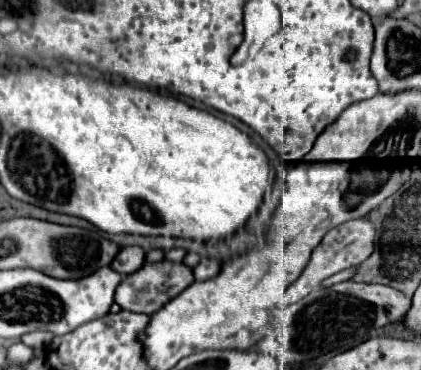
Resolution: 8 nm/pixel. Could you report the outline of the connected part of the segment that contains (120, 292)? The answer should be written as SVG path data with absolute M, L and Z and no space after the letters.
M165 259L159 261L159 263L145 263L139 271L127 275L121 281L121 285L115 291L115 303L119 303L127 311L151 315L151 313L159 311L165 303L169 303L169 299L173 299L181 291L185 291L193 281L195 279L193 279L191 269L185 267L183 263L171 263L171 261L165 261Z

